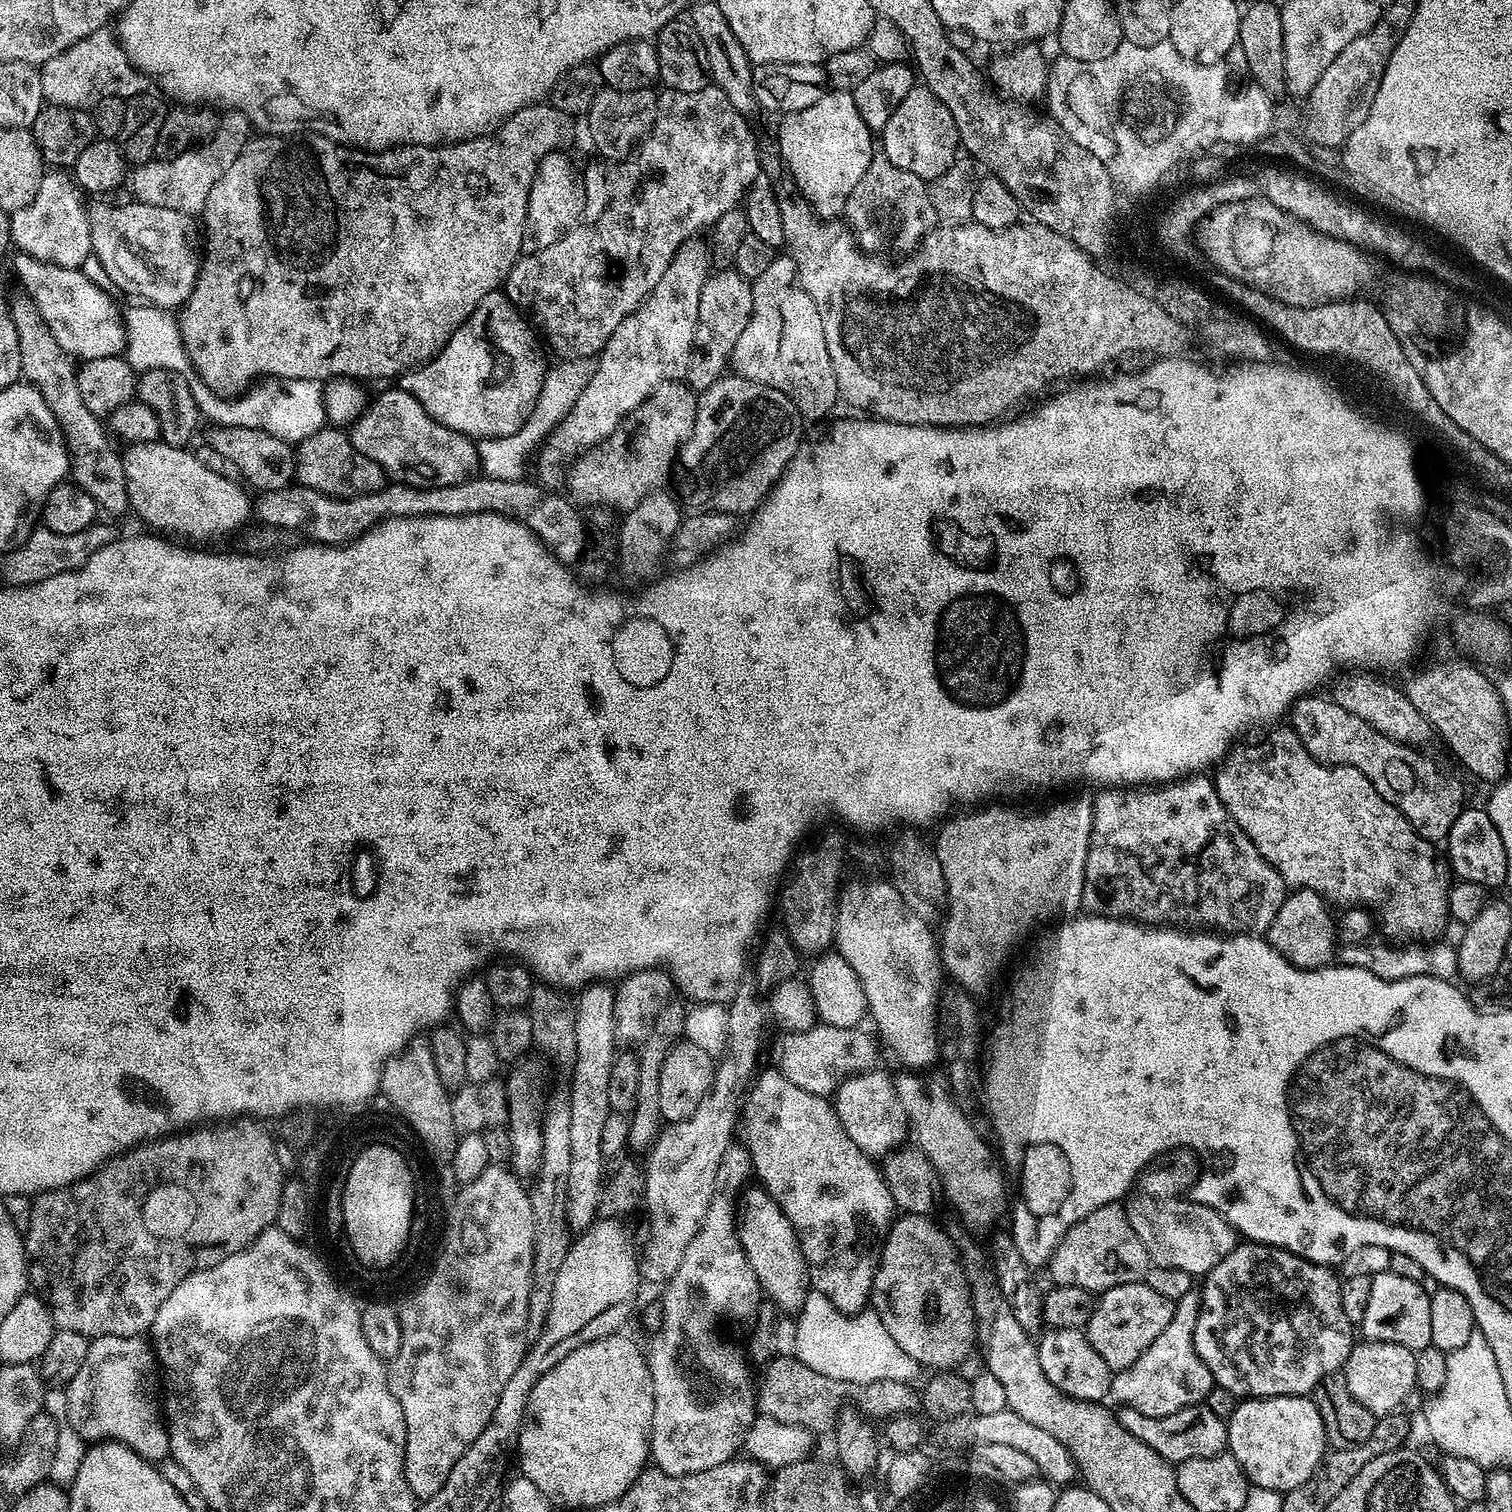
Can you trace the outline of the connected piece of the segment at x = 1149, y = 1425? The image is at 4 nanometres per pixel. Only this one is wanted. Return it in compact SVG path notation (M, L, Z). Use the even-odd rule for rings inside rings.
M1207 1403L1191 1404L1188 1408L1165 1416L1143 1416L1138 1414L1138 1410L1126 1407L1121 1407L1119 1411L1120 1424L1173 1466L1190 1458L1219 1456L1228 1447L1228 1425L1208 1408Z

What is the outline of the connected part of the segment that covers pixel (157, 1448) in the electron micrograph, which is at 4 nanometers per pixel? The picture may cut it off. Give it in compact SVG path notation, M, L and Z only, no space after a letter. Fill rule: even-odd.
M95 1337L89 1343L81 1369L66 1385L70 1426L85 1442L124 1444L143 1460L164 1460L169 1455L168 1429L162 1415L162 1396L156 1393L156 1380L158 1384L158 1361L147 1339Z

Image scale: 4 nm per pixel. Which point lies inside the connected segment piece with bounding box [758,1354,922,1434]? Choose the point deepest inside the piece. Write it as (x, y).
(791, 1392)

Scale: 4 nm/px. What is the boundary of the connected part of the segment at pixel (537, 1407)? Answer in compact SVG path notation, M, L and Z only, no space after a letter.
M613 1334L603 1336L600 1340L592 1340L589 1344L578 1346L554 1370L542 1374L530 1394L530 1402L526 1406L524 1425L520 1431L520 1443L518 1445L518 1460L520 1456L520 1468L522 1476L529 1479L542 1494L549 1497L556 1506L565 1504L568 1508L592 1508L598 1510L606 1502L614 1502L625 1492L644 1471L650 1460L650 1433L652 1431L652 1419L654 1418L654 1386L652 1375L648 1369L648 1357L640 1348L625 1334Z

